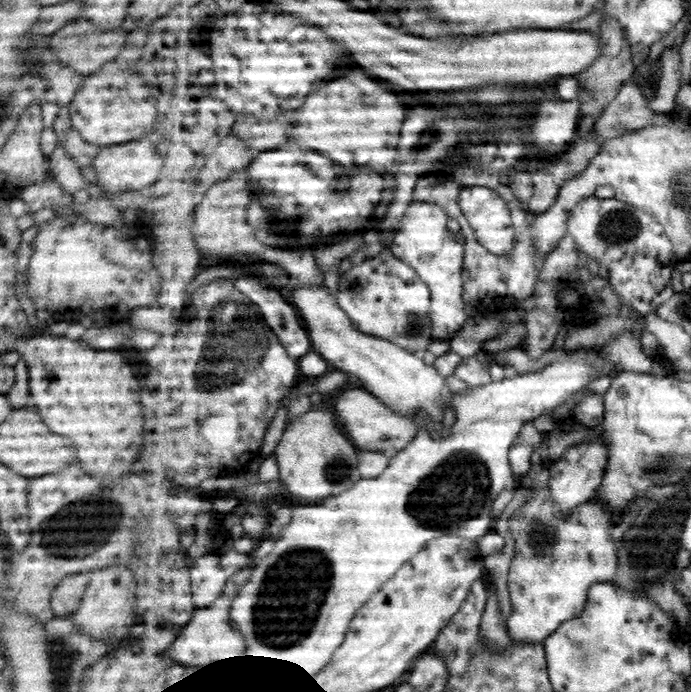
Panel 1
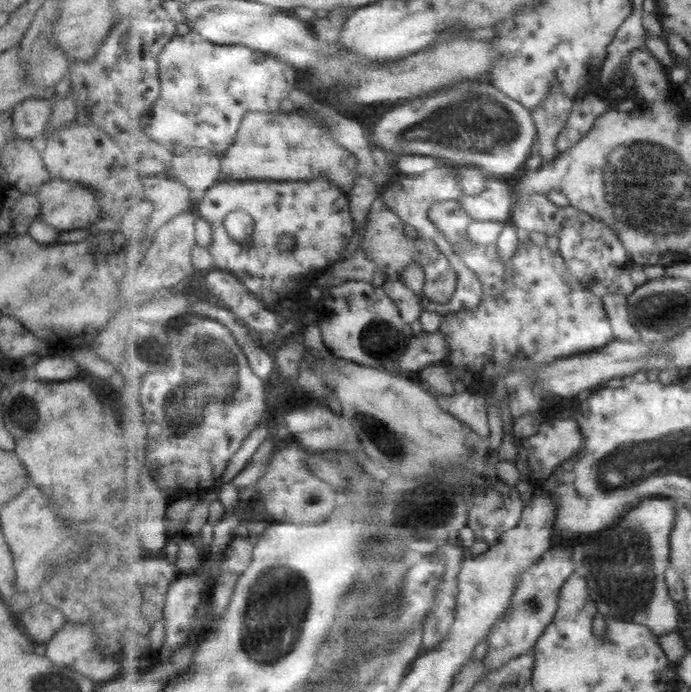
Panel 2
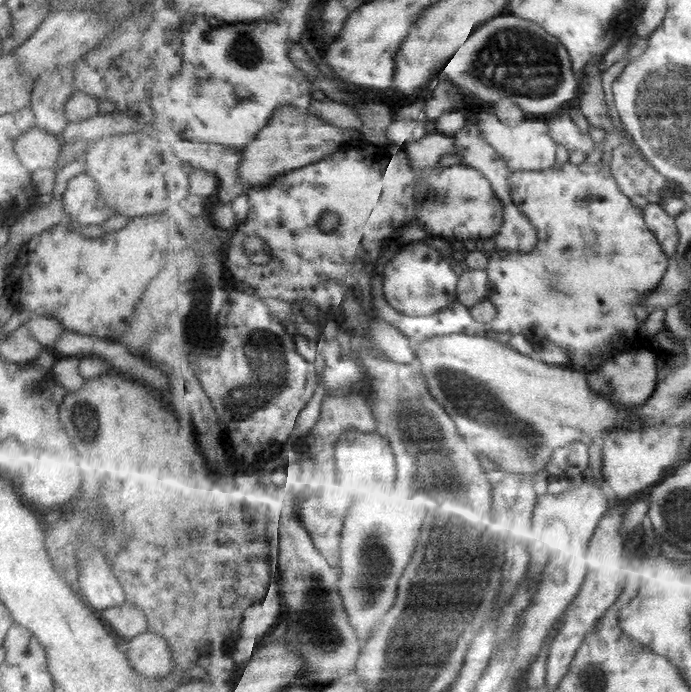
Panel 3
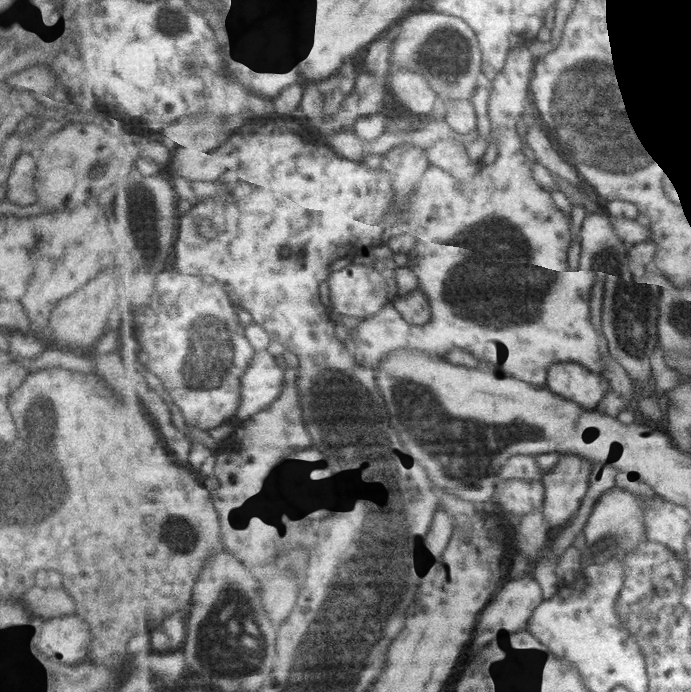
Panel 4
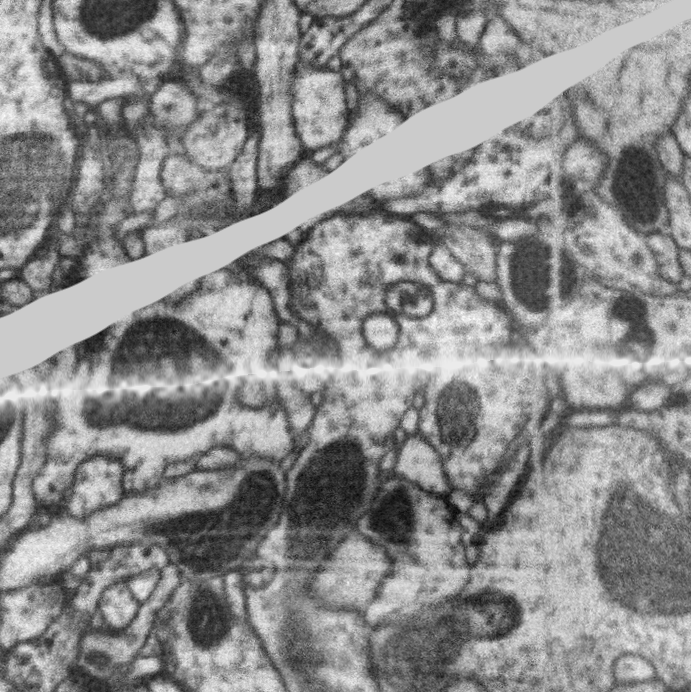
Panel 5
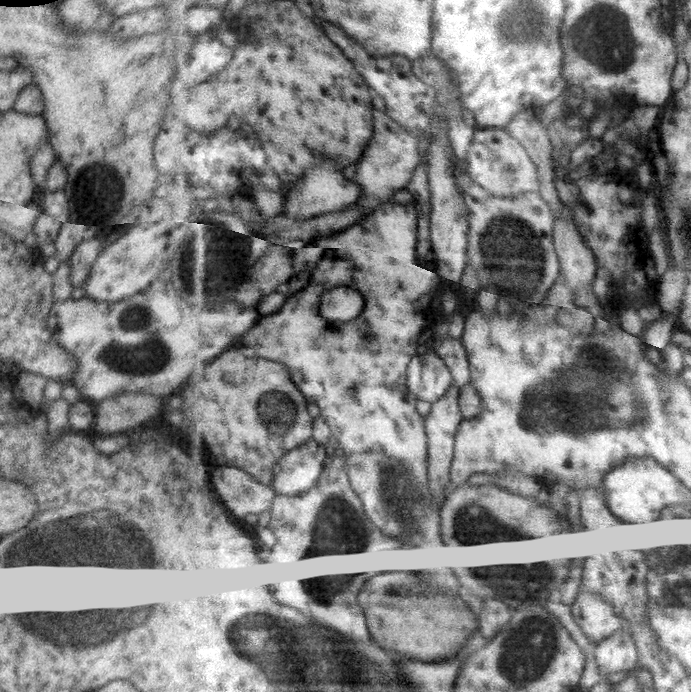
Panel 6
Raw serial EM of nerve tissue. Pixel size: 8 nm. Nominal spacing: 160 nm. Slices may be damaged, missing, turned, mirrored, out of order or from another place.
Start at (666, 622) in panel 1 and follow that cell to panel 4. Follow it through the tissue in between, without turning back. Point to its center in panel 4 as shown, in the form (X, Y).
(584, 631)

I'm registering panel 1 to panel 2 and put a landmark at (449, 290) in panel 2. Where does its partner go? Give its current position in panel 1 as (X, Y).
(486, 282)

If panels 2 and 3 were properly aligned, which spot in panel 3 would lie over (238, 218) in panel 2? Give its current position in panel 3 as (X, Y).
(275, 197)

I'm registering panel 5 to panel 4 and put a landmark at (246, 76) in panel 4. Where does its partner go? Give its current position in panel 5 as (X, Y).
(376, 124)

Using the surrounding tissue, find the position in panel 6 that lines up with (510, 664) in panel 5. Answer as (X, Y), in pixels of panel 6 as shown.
(229, 681)

